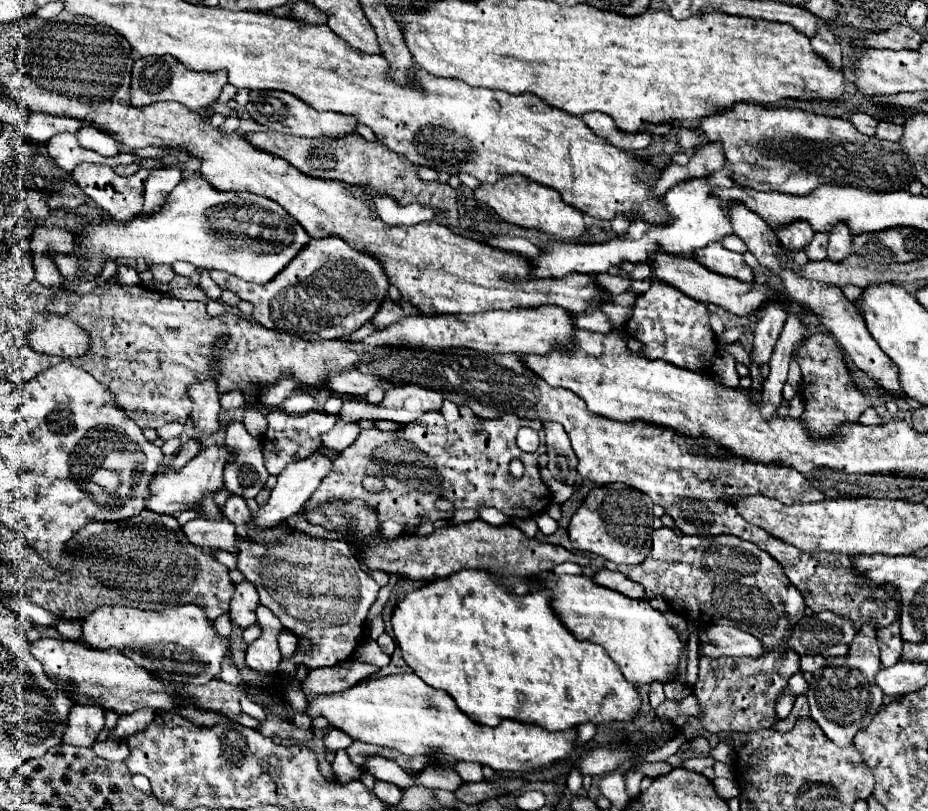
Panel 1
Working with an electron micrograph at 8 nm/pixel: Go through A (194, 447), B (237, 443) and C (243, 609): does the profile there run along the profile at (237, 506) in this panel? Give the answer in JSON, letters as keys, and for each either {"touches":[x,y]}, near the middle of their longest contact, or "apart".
{"A":"apart","B":{"touches":[238,495]},"C":"apart"}

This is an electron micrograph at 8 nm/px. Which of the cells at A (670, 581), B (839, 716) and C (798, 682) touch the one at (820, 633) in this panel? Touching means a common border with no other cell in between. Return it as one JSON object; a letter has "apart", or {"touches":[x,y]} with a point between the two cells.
{"A":{"touches":[790,632]},"B":{"touches":[848,649]},"C":"apart"}

